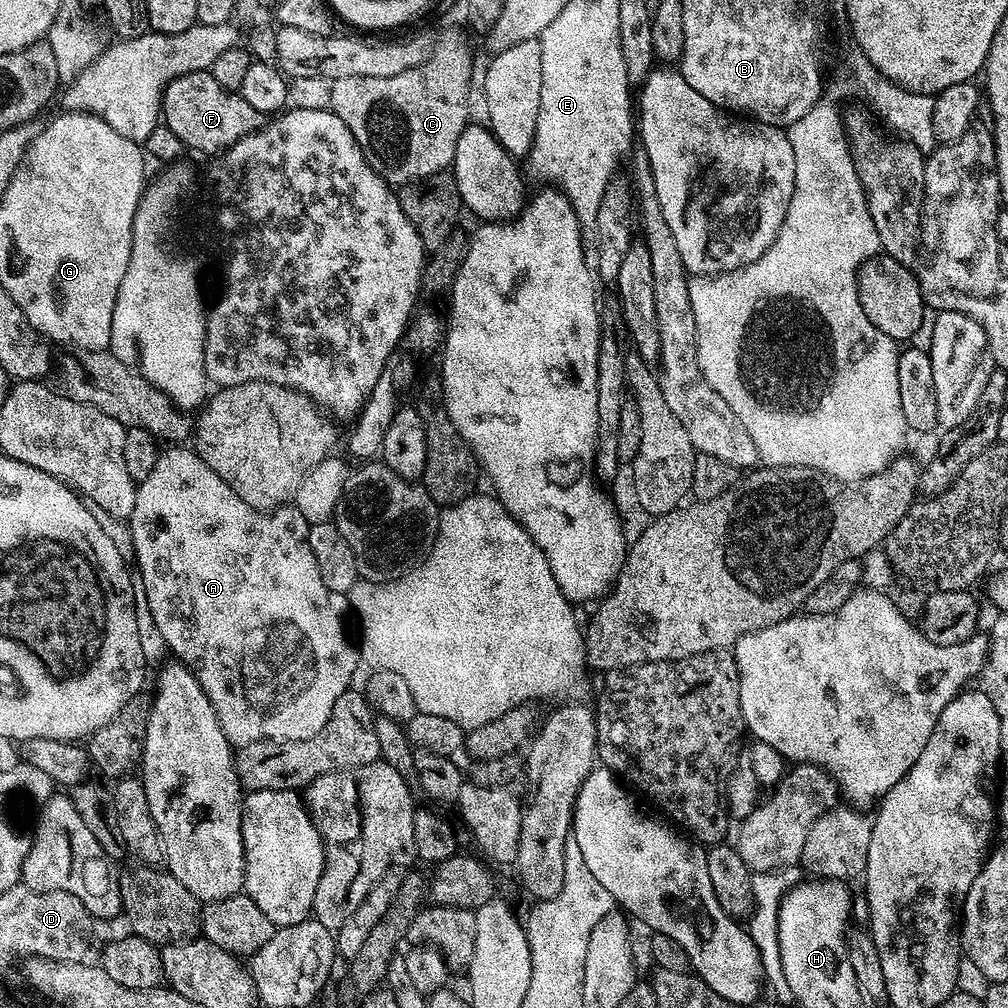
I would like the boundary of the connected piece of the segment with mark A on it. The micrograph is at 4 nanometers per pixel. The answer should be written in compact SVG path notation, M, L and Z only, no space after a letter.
M172 446L169 450L161 451L158 462L154 466L154 470L150 470L150 478L139 481L136 490L136 501L134 502L134 510L130 517L130 525L133 534L134 550L136 551L134 562L140 566L140 576L138 576L139 583L146 586L146 598L150 602L150 611L154 613L154 622L158 625L158 631L162 633L162 638L166 642L169 653L174 657L177 656L179 663L183 667L187 668L189 672L195 676L197 682L199 682L202 690L206 694L206 698L212 704L212 708L216 712L216 718L220 723L220 729L224 731L224 735L228 737L229 741L237 742L241 745L249 744L251 740L257 739L258 732L256 728L265 728L265 733L268 734L280 734L276 732L288 732L284 734L292 734L299 724L312 724L321 725L328 721L328 715L332 713L332 707L334 702L342 693L349 691L350 685L348 684L352 680L352 675L356 672L356 660L358 664L358 648L355 643L352 644L348 641L348 636L344 633L344 615L349 615L350 612L350 600L345 593L335 592L330 590L326 586L326 582L322 582L322 574L318 570L318 562L314 562L314 554L310 550L308 545L308 530L310 525L306 518L302 516L299 509L295 506L285 506L279 510L273 511L271 514L265 514L260 510L253 510L249 508L246 502L242 502L242 498L238 498L238 494L234 494L234 490L230 490L230 486L226 486L226 482L222 482L222 478L218 474L214 474L214 470L210 470L210 466L206 466L206 462L202 462L202 458L197 456L195 451L184 449L184 446Z

